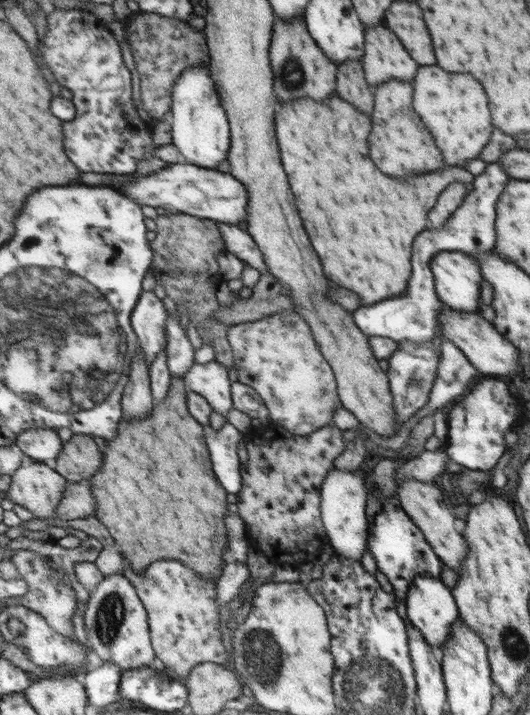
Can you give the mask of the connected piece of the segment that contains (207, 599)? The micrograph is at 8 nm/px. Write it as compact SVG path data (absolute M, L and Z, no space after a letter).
M124 559L124 567L124 575L136 586L138 595L148 610L152 645L156 656L165 666L174 671L179 677L187 678L192 670L201 663L225 664L227 656L225 656L221 634L219 634L219 628L217 628L216 582L218 582L220 576L205 579L209 576L197 574L195 570L187 568L179 560L153 562L153 566L149 566L149 570L141 576L137 576L137 570L131 568L128 559Z

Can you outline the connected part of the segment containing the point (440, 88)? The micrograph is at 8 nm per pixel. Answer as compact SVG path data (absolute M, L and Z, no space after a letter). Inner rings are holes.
M421 66L421 74L417 74L417 82L413 82L413 90L417 90L413 107L421 118L425 118L425 126L433 130L433 138L437 138L441 154L445 154L445 164L463 168L463 162L467 158L475 158L491 134L487 98L481 84L469 74L449 74L439 66Z

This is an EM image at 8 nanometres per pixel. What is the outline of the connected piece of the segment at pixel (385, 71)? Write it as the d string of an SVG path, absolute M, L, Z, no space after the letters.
M383 25L367 26L364 28L364 49L361 63L364 64L365 78L369 86L385 81L411 82L413 72L417 70L417 63L408 55L400 40L393 31Z

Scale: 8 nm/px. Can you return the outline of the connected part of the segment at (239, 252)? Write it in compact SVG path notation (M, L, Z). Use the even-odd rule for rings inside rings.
M219 223L217 225L219 225L219 230L224 239L225 250L234 254L250 267L257 269L260 273L268 272L262 259L263 255L247 232L234 224Z

